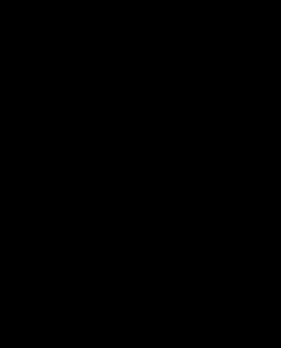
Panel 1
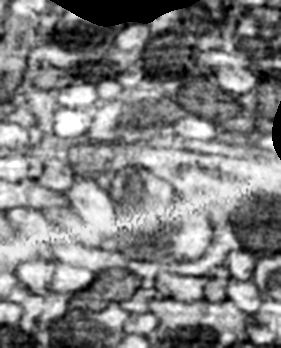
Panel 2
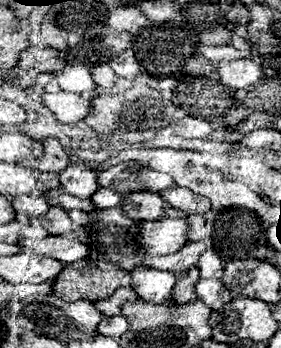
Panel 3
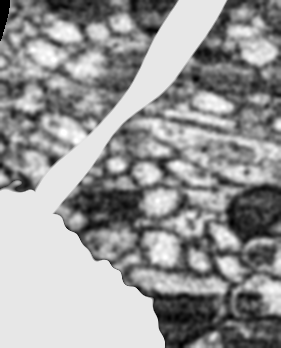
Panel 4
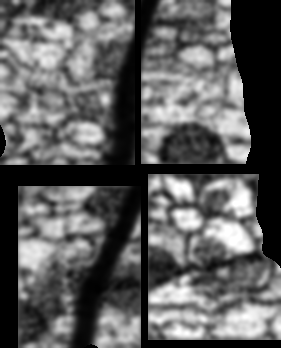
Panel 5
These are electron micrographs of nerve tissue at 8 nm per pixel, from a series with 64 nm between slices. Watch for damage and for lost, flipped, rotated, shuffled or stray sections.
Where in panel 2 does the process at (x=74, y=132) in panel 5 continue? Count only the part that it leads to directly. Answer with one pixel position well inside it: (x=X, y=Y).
(x=87, y=200)

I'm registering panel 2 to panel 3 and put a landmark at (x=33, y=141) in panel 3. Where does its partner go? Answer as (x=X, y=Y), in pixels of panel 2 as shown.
(x=30, y=160)

